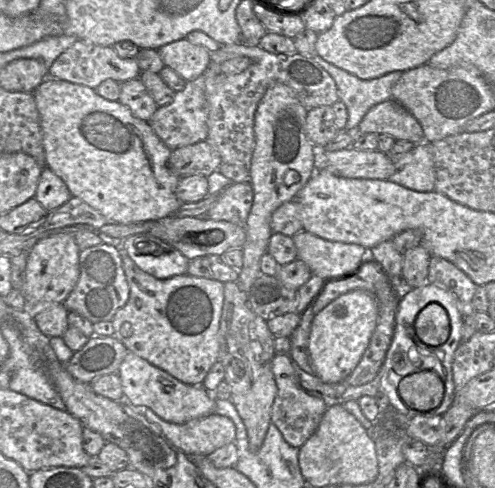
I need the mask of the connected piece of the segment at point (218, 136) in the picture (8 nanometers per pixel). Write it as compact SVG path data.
M238 42L235 44L230 44L230 45L221 45L218 50L215 52L211 53L211 60L212 62L219 62L222 63L226 60L235 58L235 57L247 57L252 60L252 64L242 73L240 74L235 74L235 75L226 75L226 74L219 74L216 77L208 77L206 78L206 99L208 102L208 137L207 141L211 144L211 146L219 153L222 163L224 164L231 164L231 165L240 165L243 167L247 167L249 169L251 160L252 160L252 155L253 151L255 149L255 132L254 132L254 117L255 117L255 112L257 109L257 106L261 99L263 98L264 94L266 93L267 89L271 86L273 86L276 83L282 83L290 87L293 92L295 93L296 97L300 101L300 103L309 111L311 109L320 107L320 106L332 106L334 103L339 101L339 96L338 96L338 89L335 84L335 81L333 78L316 62L314 61L313 58L311 57L304 57L303 55L299 53L295 54L273 54L270 52L267 52L260 48L259 46L255 47L249 47L243 44L242 42Z

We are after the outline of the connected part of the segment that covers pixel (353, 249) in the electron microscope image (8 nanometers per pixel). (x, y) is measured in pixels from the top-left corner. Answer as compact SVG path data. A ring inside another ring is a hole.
M301 231L292 236L297 249L297 259L302 260L312 275L322 278L322 282L340 278L361 265L369 256L368 249L354 243L328 241L309 232Z

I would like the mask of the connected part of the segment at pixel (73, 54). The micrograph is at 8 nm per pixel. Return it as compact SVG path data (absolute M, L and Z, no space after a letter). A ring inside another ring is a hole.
M77 40L61 53L48 70L49 77L87 86L94 90L107 79L123 83L139 77L140 73L135 58L120 58L112 46L99 46L84 40Z

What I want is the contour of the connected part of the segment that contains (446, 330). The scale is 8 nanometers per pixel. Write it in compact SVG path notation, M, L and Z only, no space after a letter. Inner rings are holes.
M430 303L418 313L414 328L424 344L438 347L443 345L450 335L450 320L440 304Z

